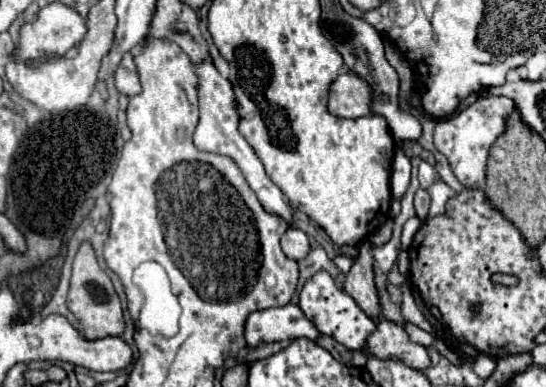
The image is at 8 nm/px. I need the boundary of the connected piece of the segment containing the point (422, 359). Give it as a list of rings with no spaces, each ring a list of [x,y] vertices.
[[[392,321],[378,323],[378,329],[368,337],[366,353],[376,355],[378,359],[398,359],[418,371],[430,367],[430,357],[426,347],[412,343],[404,327]]]

